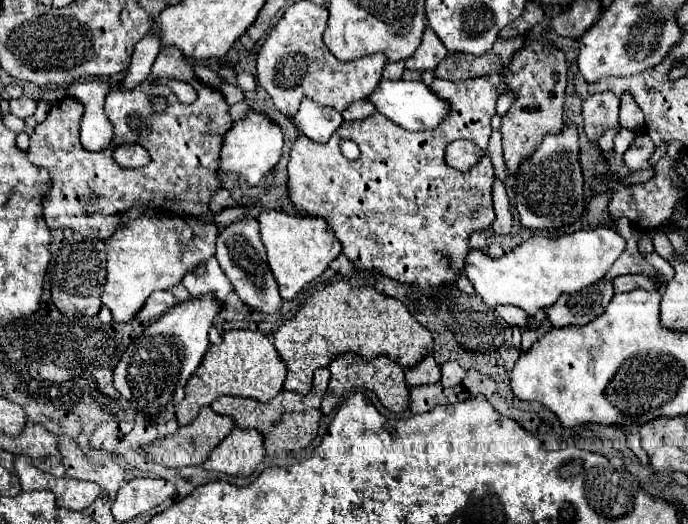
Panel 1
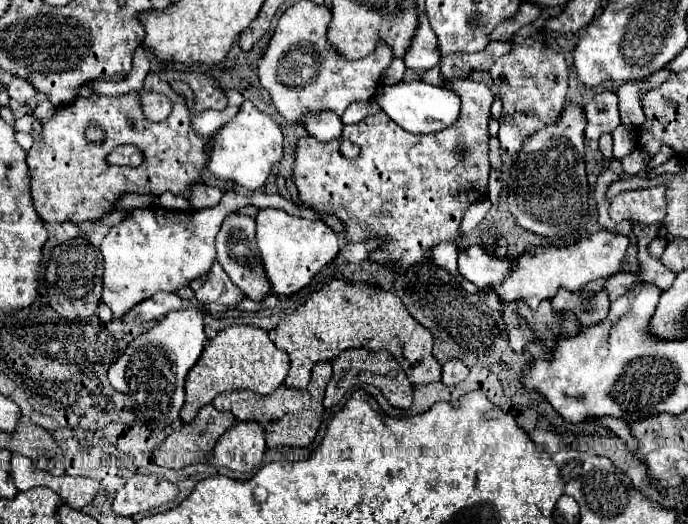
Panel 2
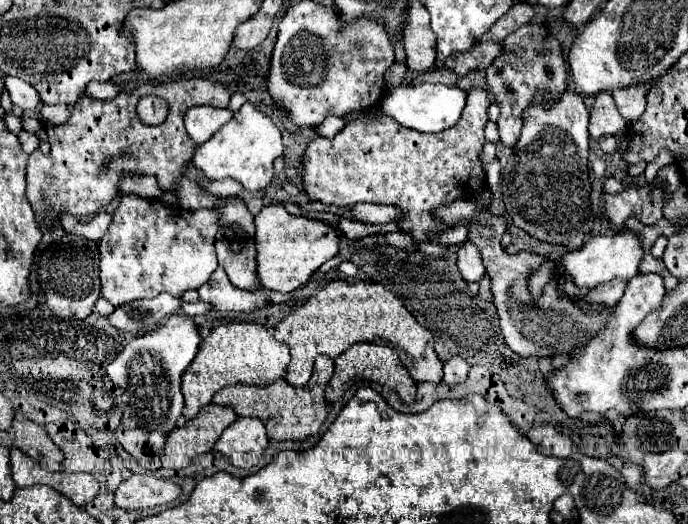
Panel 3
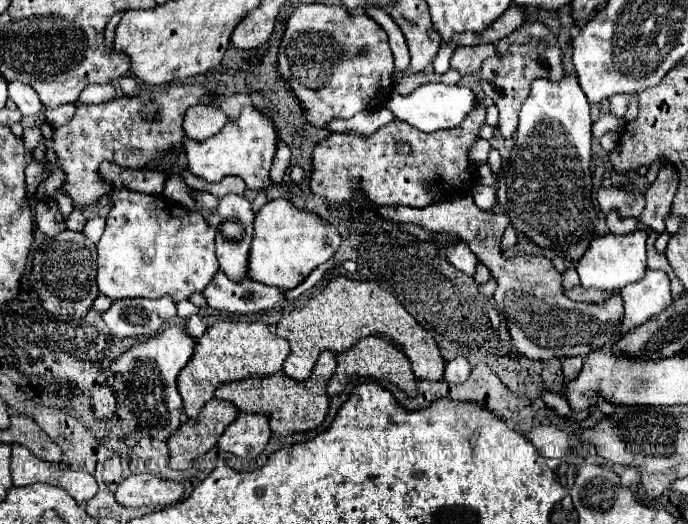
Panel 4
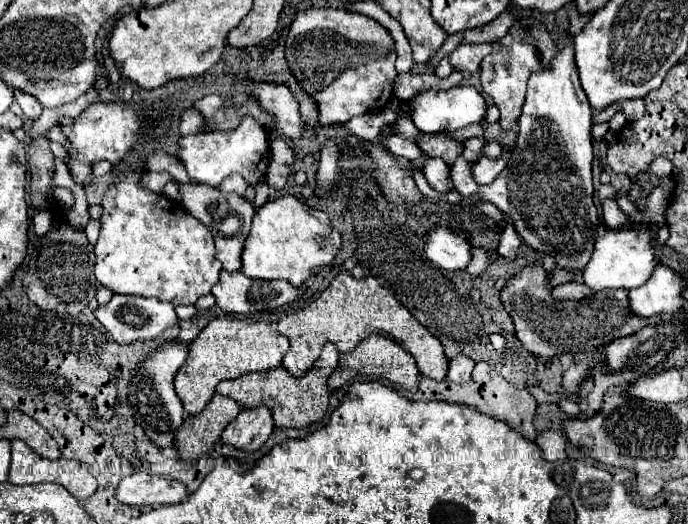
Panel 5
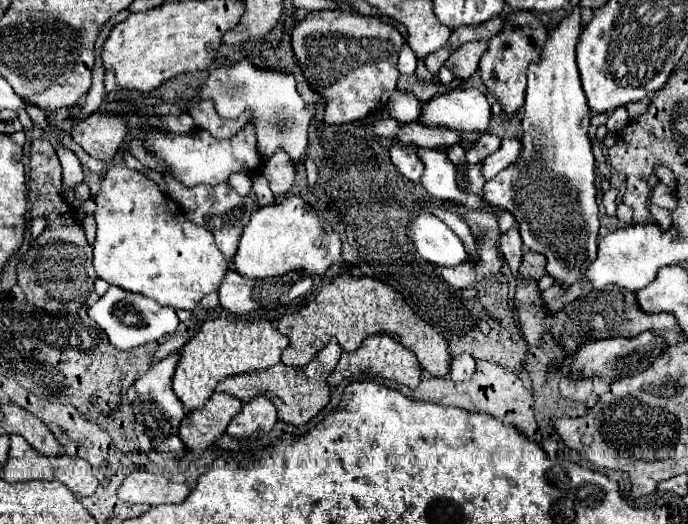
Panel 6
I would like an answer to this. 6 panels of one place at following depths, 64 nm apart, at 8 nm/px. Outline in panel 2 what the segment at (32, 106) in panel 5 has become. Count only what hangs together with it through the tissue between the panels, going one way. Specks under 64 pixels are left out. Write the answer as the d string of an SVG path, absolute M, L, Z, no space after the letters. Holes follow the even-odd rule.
M14 78L10 84L8 84L8 94L10 94L10 98L14 98L14 100L20 100L20 102L32 102L34 100L34 96L36 96L36 92L34 92L34 88L26 82L26 80L18 80L18 78Z

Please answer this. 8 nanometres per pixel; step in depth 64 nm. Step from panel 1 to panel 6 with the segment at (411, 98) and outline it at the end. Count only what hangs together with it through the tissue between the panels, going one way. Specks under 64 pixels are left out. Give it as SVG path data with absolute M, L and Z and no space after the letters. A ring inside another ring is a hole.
M456 88L446 94L434 96L428 102L422 102L418 122L428 128L446 126L446 128L452 128L458 132L484 132L490 124L490 104L478 88Z

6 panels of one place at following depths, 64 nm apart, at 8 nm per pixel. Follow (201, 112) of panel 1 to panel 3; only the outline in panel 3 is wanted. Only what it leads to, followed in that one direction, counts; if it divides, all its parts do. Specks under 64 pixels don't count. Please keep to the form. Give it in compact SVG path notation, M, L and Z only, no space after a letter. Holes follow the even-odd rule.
M198 76L182 78L182 82L146 82L136 90L150 90L150 94L166 98L170 112L160 126L146 126L140 122L136 114L138 96L130 92L120 92L120 96L112 100L94 100L90 96L82 96L74 104L74 110L64 124L46 126L50 154L34 150L28 156L26 194L36 216L48 216L50 212L56 216L68 212L74 218L98 214L118 194L118 178L124 174L156 176L160 190L176 190L176 184L180 182L180 176L184 174L186 164L192 160L196 148L194 140L184 128L186 110L190 106L226 108L230 100L228 90ZM122 152L128 152L130 156L118 156ZM106 156L112 156L108 166L104 164ZM56 170L60 174L56 174Z

